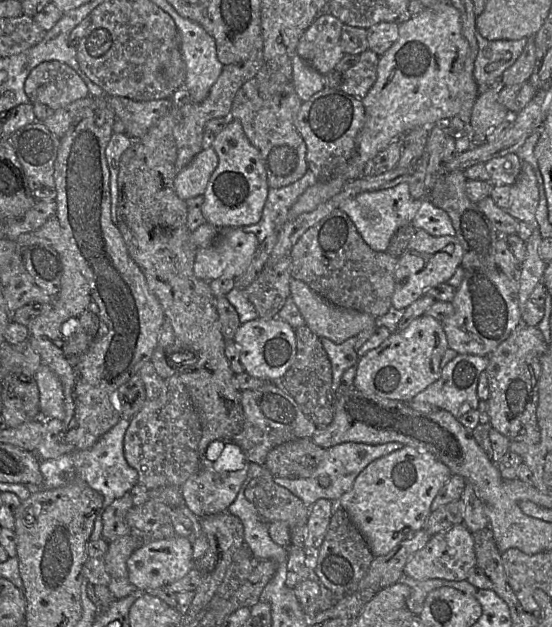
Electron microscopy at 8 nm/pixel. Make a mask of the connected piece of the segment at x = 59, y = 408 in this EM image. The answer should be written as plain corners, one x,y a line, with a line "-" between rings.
42,363
34,375
40,397
40,417
42,419
65,419
64,391
57,375

